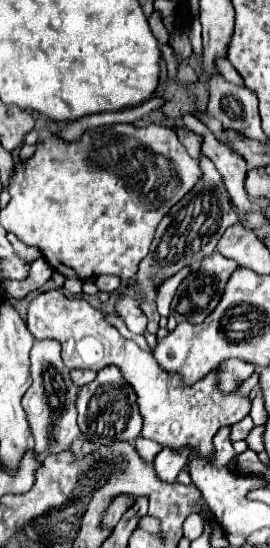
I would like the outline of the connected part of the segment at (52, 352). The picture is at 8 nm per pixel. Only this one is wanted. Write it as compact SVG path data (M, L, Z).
M36 341L30 353L32 361L32 387L22 399L24 411L28 413L32 437L36 441L34 453L56 455L70 451L74 439L80 437L80 429L76 423L76 397L78 387L70 381L70 371L62 363L60 345L56 341Z

